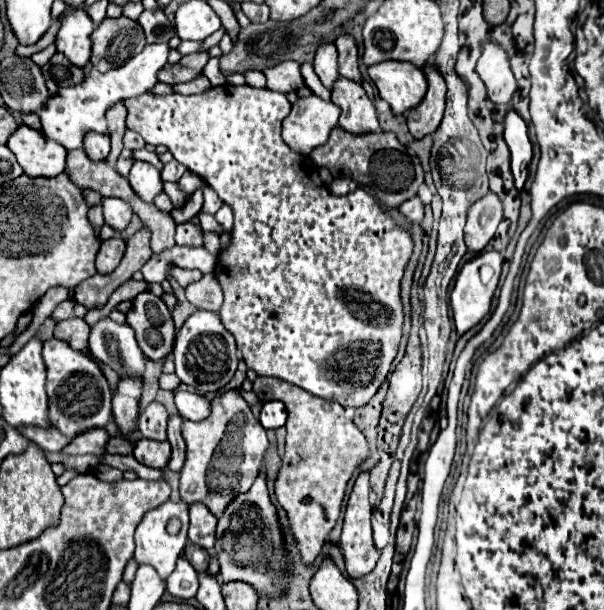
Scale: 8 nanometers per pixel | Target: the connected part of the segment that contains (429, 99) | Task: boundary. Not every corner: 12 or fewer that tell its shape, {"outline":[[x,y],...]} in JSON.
{"outline":[[434,64],[422,70],[428,92],[406,114],[414,138],[432,134],[446,108],[446,82]]}

